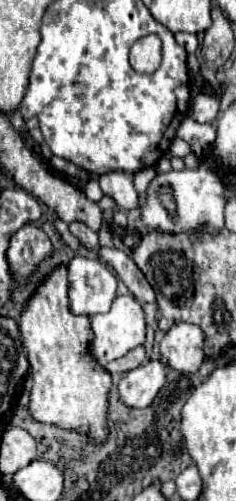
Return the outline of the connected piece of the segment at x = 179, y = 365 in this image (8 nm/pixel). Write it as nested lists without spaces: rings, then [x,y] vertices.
[[[177,322],[171,330],[163,336],[161,344],[161,360],[183,374],[197,372],[201,362],[205,360],[203,354],[203,332],[199,326],[189,322]]]

